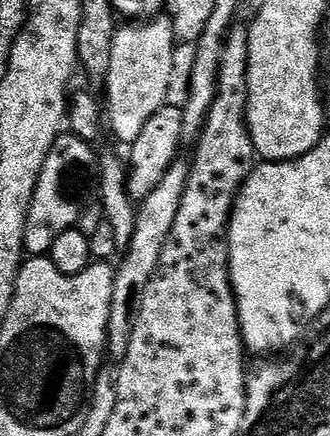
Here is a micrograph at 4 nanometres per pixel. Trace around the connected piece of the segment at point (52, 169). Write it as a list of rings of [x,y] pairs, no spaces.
[[[63,133],[52,145],[48,157],[44,157],[44,165],[40,169],[40,177],[36,181],[36,189],[32,193],[24,225],[22,245],[27,256],[49,256],[56,237],[60,237],[60,233],[68,233],[68,229],[77,227],[80,203],[74,200],[74,183],[70,179],[86,179],[90,174],[95,174],[99,152],[90,147],[93,147],[91,140],[81,139],[72,133]]]

